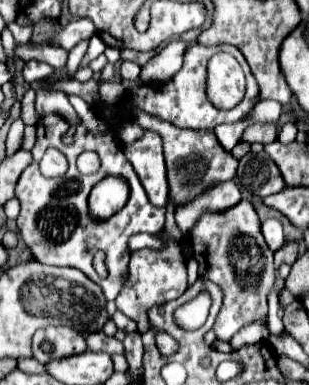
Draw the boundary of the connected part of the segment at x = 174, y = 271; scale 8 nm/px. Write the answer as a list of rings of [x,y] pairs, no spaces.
[[[161,231],[157,237],[161,237],[167,247],[163,251],[155,251],[155,249],[139,249],[131,253],[131,263],[129,263],[129,279],[125,281],[121,293],[117,295],[117,309],[121,309],[129,319],[133,319],[137,323],[137,331],[145,333],[149,331],[151,323],[149,323],[149,309],[155,305],[161,305],[165,301],[177,299],[179,295],[185,293],[185,283],[187,283],[187,265],[185,259],[179,251],[179,245],[173,243],[165,231]]]

